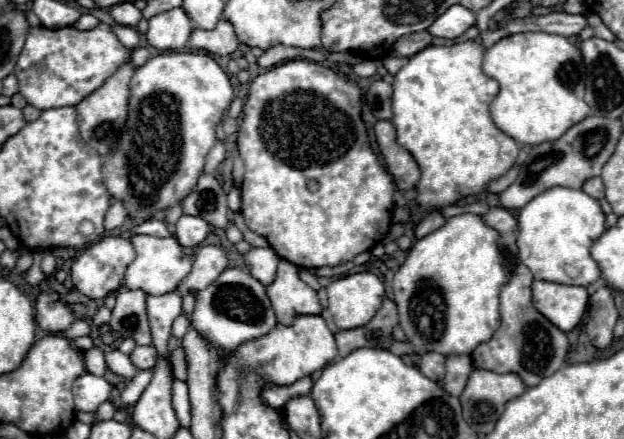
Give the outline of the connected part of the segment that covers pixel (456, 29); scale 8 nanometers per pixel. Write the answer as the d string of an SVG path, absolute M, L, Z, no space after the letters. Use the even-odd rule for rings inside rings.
M454 4L434 20L428 32L440 38L456 38L462 36L474 22L476 22L476 14L472 10L464 8L462 4Z

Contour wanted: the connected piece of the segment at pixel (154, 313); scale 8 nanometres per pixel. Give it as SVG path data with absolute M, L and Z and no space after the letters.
M168 292L168 294L162 294L162 296L146 296L146 304L148 304L148 322L150 322L150 330L152 330L152 338L154 338L154 346L156 350L160 352L162 360L168 358L170 362L170 356L166 354L166 342L168 338L172 336L172 322L176 316L182 314L182 296L178 292Z

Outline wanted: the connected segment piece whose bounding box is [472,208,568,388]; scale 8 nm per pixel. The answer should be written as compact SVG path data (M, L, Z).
M490 208L488 214L482 216L482 220L496 228L500 232L500 250L504 256L506 272L508 272L508 284L500 292L500 314L502 324L494 332L492 340L480 344L476 352L472 352L474 368L484 368L492 372L516 372L524 384L536 386L544 376L550 376L556 372L568 354L568 338L562 330L558 330L550 320L546 320L532 304L532 272L520 262L518 250L516 250L516 234L518 234L518 222L506 208Z

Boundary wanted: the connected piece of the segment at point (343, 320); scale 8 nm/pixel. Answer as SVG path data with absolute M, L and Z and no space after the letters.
M356 272L336 278L326 286L328 310L342 330L364 326L384 300L384 284L372 272Z

